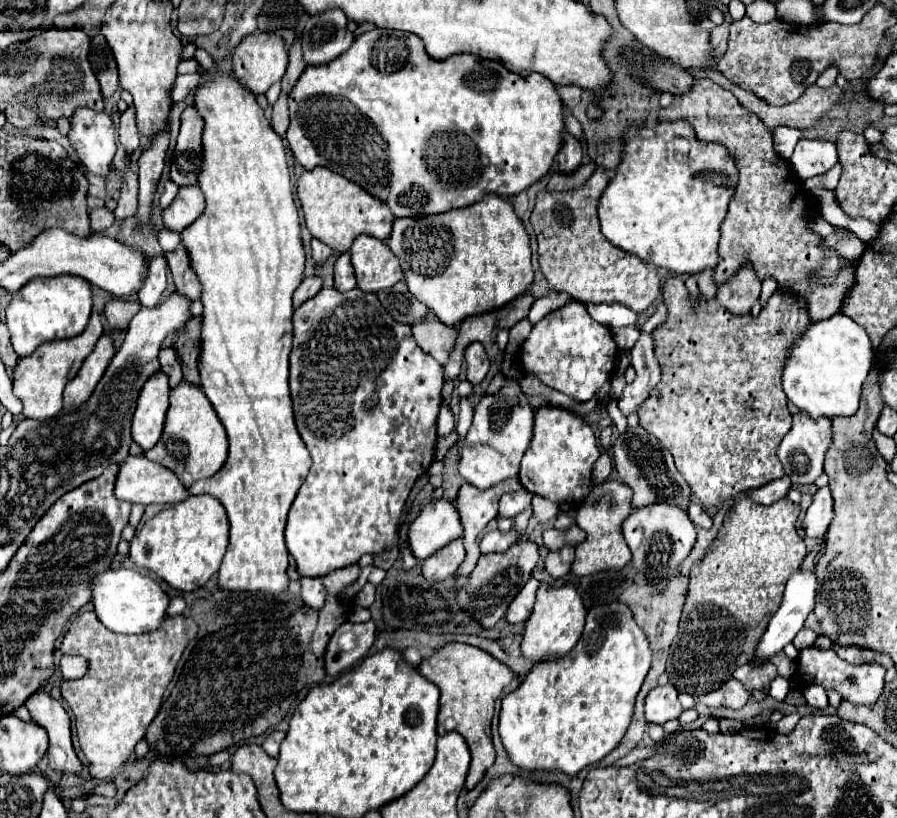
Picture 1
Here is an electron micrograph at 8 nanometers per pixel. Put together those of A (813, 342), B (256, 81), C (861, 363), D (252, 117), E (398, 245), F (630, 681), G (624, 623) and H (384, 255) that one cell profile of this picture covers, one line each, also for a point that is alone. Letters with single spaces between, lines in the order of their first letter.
A C
B
D
E
F G
H

